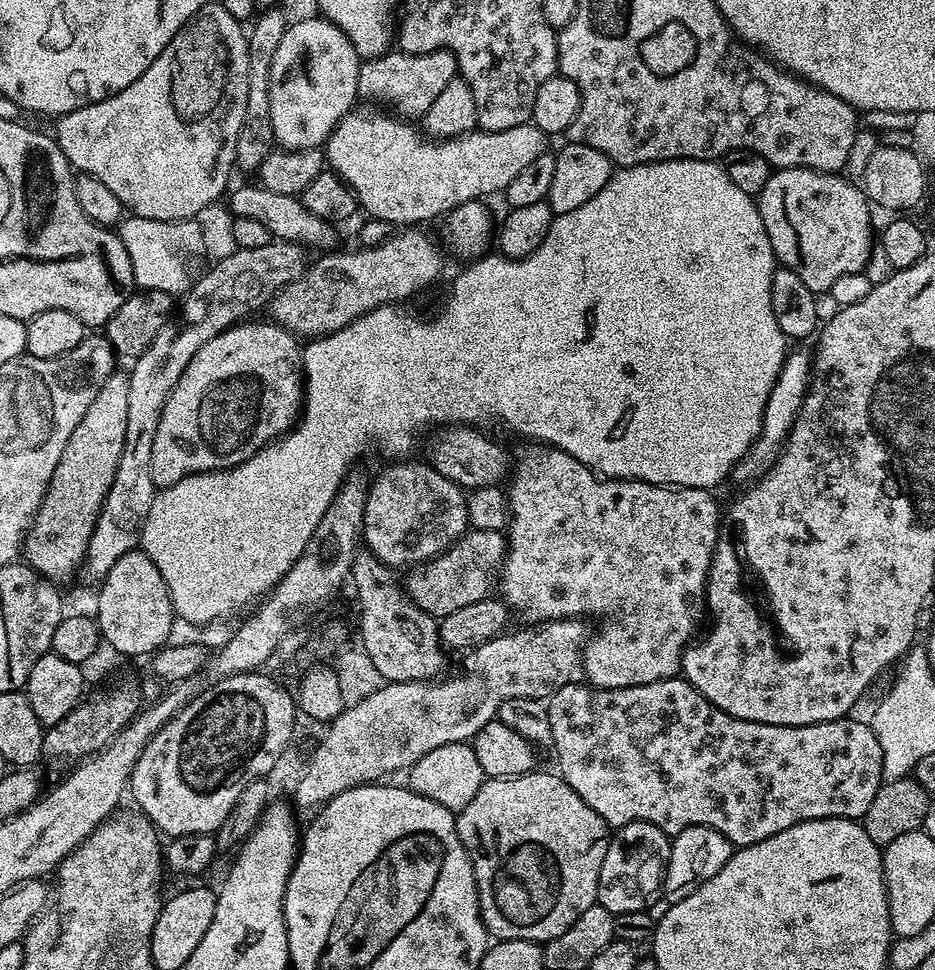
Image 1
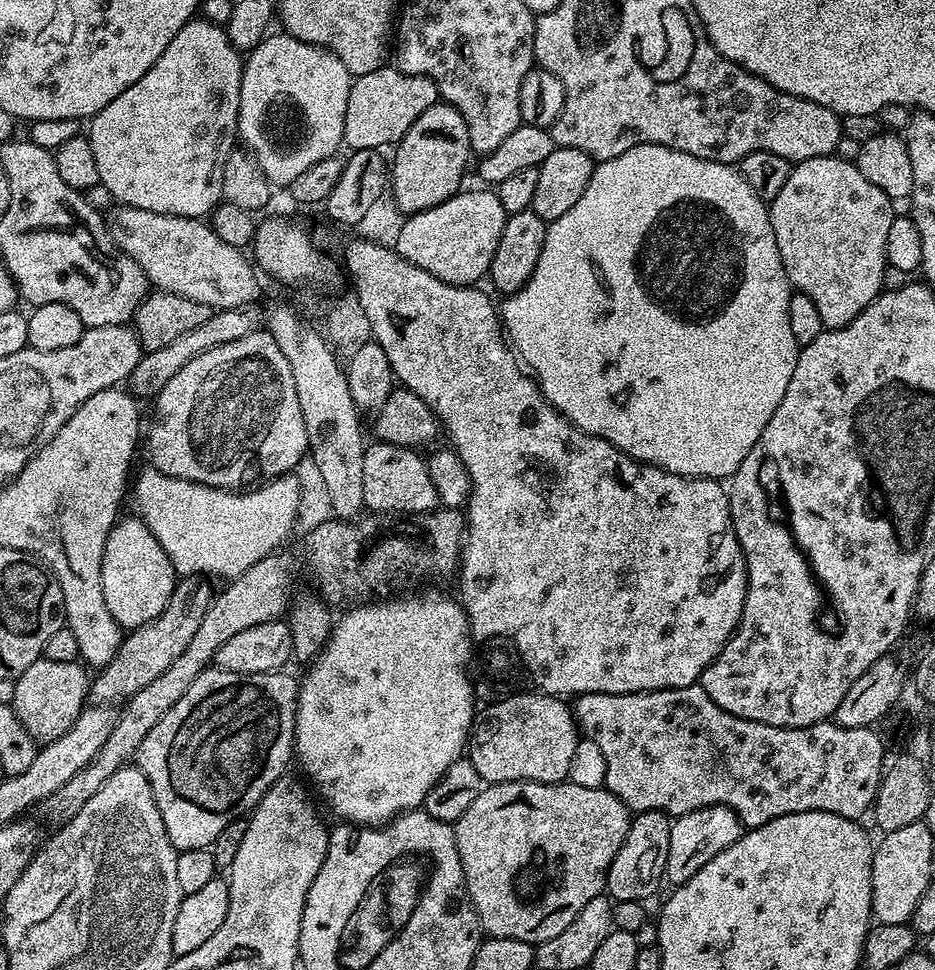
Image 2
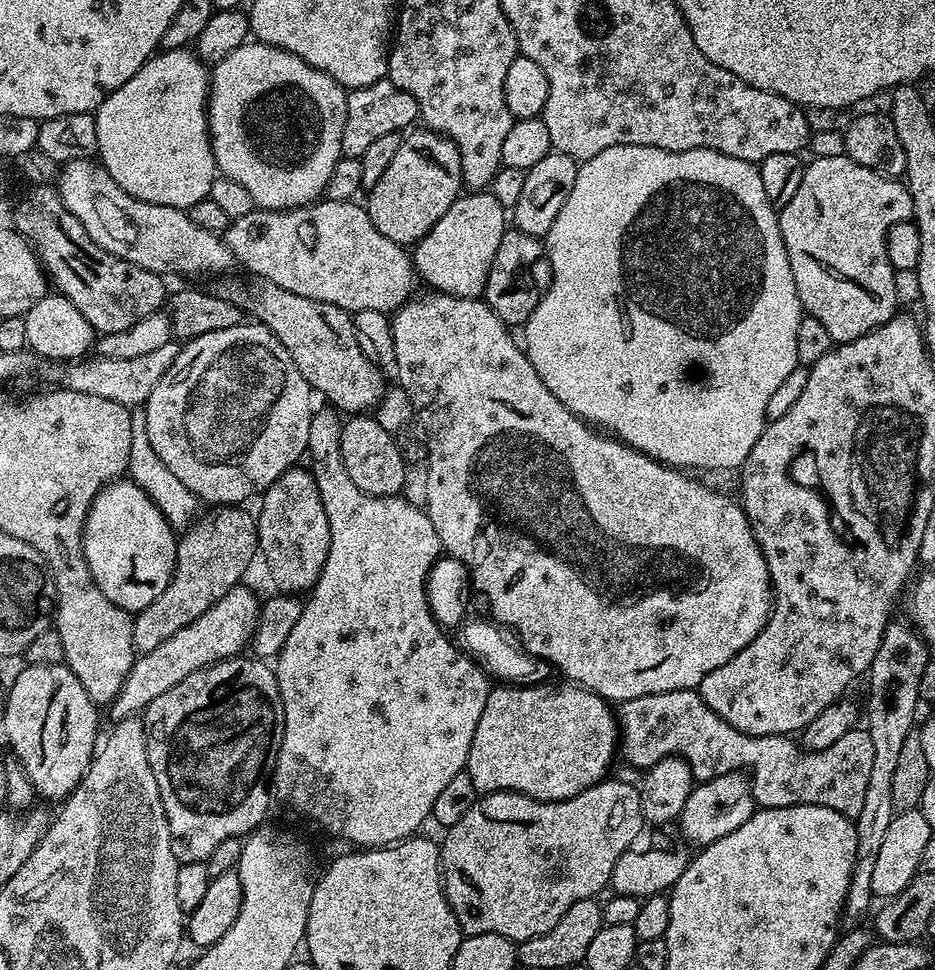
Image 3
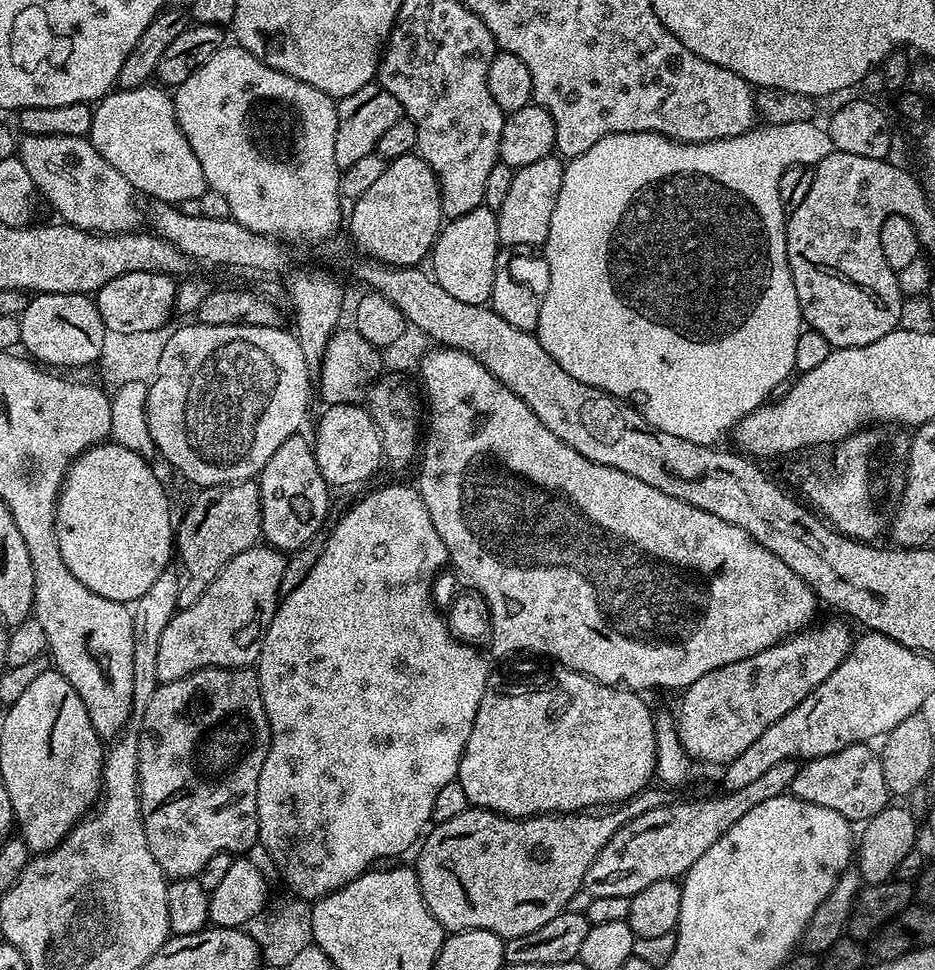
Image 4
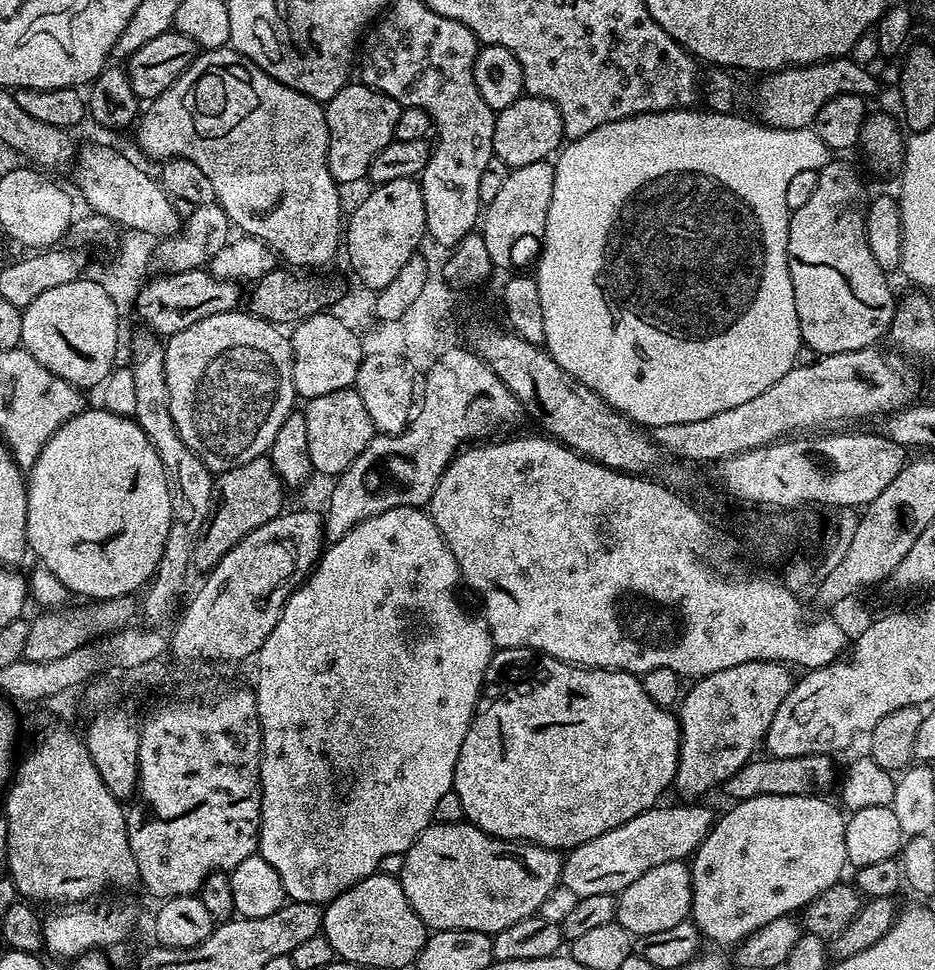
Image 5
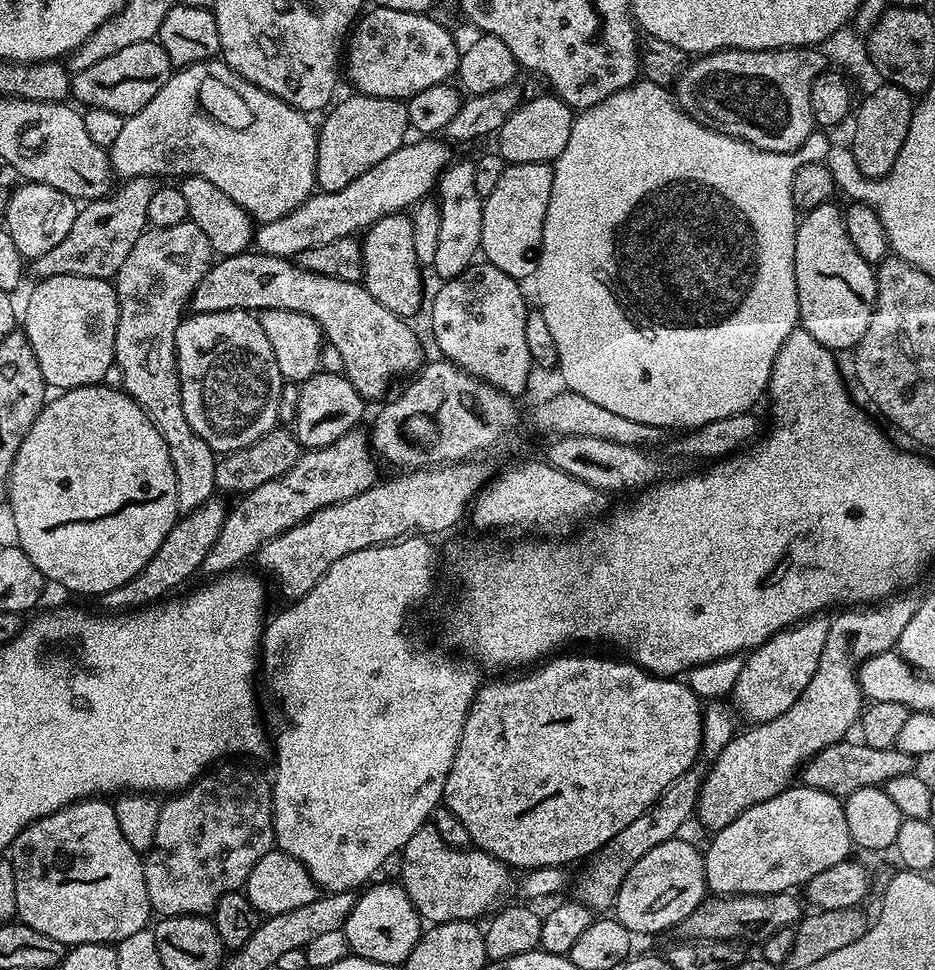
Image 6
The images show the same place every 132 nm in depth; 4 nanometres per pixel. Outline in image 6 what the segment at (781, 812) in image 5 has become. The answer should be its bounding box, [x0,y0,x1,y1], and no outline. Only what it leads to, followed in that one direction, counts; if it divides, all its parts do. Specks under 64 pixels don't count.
[704,786,854,896]

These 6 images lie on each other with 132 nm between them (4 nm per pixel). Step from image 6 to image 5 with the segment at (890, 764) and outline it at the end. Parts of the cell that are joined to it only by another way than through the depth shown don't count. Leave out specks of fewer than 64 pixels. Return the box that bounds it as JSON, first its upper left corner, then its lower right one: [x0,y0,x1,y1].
[721,755,838,801]

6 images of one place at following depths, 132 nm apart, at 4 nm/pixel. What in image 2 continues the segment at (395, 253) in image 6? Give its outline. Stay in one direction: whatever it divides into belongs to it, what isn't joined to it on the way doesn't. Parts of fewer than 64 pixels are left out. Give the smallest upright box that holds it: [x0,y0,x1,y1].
[390,102,474,214]

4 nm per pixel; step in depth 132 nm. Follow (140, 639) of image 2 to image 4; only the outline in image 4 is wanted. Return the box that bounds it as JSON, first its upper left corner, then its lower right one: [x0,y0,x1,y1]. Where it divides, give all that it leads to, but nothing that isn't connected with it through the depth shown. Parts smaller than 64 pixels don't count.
[174,479,262,609]

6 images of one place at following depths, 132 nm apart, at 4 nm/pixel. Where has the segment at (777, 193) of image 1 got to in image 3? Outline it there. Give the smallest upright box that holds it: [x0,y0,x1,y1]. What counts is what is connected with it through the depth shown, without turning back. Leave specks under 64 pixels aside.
[779,154,913,344]

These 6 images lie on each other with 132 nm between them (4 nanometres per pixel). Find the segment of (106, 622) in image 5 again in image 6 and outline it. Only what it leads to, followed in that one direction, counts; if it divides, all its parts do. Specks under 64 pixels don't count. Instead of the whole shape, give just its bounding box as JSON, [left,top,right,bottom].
[102,498,228,610]

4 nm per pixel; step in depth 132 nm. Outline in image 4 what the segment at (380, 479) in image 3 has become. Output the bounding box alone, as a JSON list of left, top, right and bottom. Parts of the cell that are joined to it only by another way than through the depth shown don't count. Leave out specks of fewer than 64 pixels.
[314,404,385,489]

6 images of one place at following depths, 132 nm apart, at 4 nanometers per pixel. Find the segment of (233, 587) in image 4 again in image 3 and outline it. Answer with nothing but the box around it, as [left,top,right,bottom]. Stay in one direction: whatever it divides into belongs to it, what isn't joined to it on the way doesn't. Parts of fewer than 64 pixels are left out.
[110,586,262,721]

